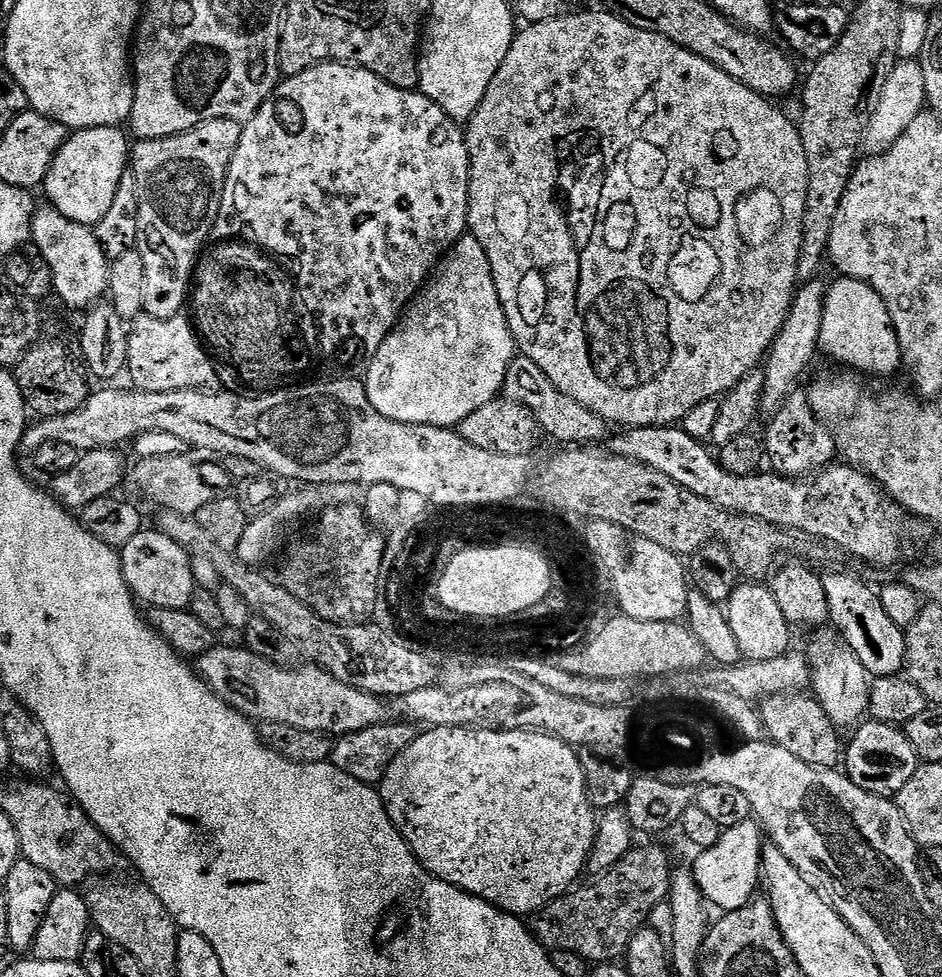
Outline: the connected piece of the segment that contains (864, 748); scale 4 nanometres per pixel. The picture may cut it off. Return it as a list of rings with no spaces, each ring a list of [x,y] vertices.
[[[868,720],[859,725],[859,728],[853,733],[854,738],[845,749],[844,770],[852,782],[859,789],[868,792],[881,799],[895,799],[904,792],[910,781],[916,776],[917,768],[920,764],[920,758],[917,753],[915,743],[903,733],[904,730],[890,725],[884,721]]]

